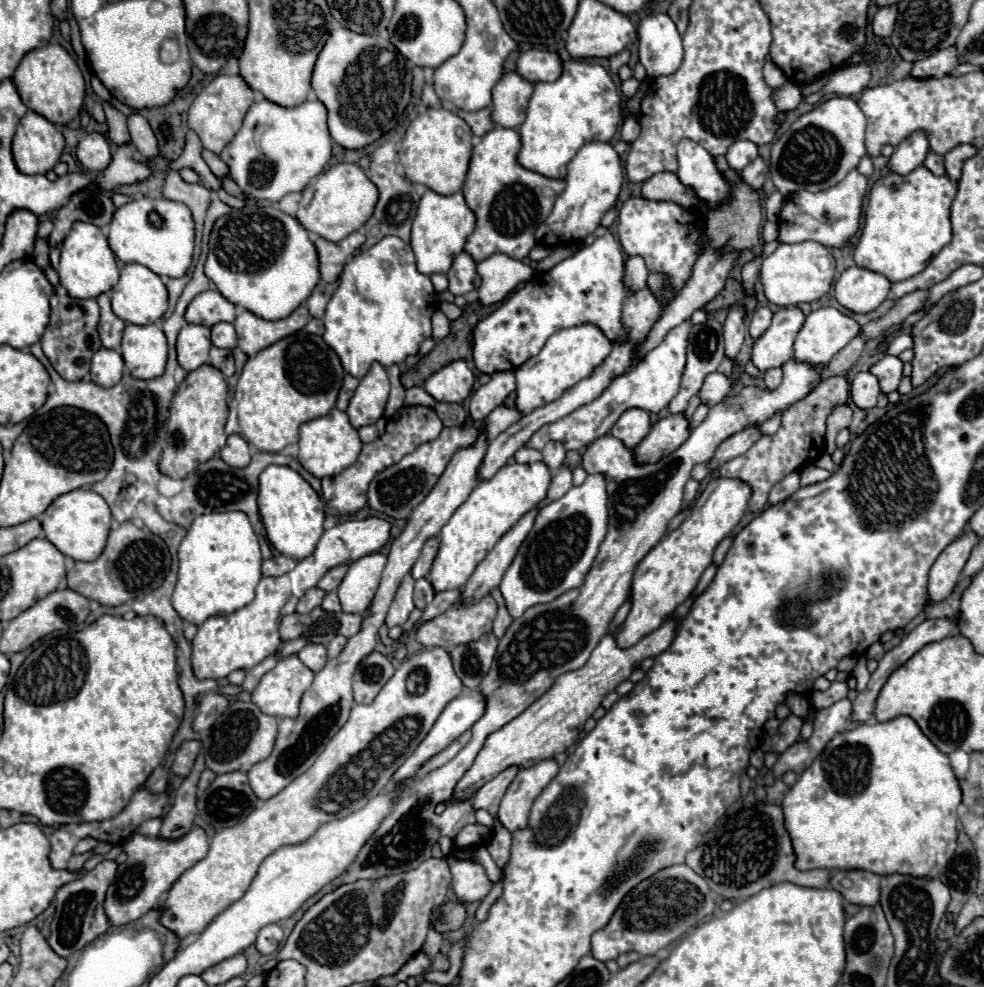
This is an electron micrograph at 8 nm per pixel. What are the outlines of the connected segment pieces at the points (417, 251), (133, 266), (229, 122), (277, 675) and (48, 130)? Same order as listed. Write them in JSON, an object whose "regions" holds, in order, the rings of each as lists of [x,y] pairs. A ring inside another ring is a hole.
{"regions":[[[[428,189],[418,205],[416,219],[412,223],[412,249],[418,261],[418,271],[424,275],[430,273],[446,273],[452,265],[454,257],[464,249],[468,235],[476,227],[476,215],[464,201],[462,193],[454,195],[438,195],[436,191]]],[[[126,263],[122,267],[120,281],[110,289],[110,293],[112,293],[114,313],[126,323],[134,323],[134,325],[156,323],[158,319],[162,319],[162,315],[168,309],[166,285],[162,283],[162,279],[156,273],[152,273],[148,267],[138,265],[138,263]]],[[[218,75],[192,101],[188,111],[188,129],[192,129],[200,137],[202,147],[210,149],[212,153],[220,153],[242,127],[244,115],[254,103],[254,97],[254,91],[240,75]]],[[[298,659],[278,661],[258,683],[252,703],[274,717],[296,717],[304,691],[312,685],[314,673]]],[[[28,111],[16,127],[12,153],[16,167],[26,175],[48,173],[62,155],[62,133],[42,115]]]]}

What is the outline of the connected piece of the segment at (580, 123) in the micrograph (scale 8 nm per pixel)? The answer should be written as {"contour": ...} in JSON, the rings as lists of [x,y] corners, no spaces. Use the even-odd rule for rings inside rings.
{"contour":[[[566,61],[564,73],[560,79],[556,79],[554,83],[534,83],[534,93],[528,103],[526,121],[520,125],[522,149],[518,153],[518,163],[534,173],[540,173],[552,179],[564,179],[566,167],[572,161],[572,157],[578,153],[578,149],[590,141],[606,141],[606,143],[612,141],[620,123],[622,123],[620,95],[610,73],[598,63]]]}

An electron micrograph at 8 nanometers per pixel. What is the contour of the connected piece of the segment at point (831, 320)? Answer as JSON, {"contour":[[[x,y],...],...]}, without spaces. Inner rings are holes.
{"contour":[[[822,307],[806,317],[794,343],[794,357],[812,365],[828,363],[860,331],[858,321],[834,307]]]}

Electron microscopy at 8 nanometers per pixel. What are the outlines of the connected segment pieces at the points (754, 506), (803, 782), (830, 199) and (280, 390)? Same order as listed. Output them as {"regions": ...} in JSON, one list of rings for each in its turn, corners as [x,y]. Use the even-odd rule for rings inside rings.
{"regions":[[[[834,375],[822,381],[806,399],[794,403],[784,411],[780,429],[774,435],[762,435],[744,455],[724,463],[718,471],[722,477],[738,477],[752,487],[752,497],[748,501],[748,511],[760,513],[768,505],[770,489],[804,465],[814,463],[826,451],[826,417],[832,413],[836,405],[846,405],[848,401],[848,381],[842,375]],[[808,459],[808,461],[806,461]]],[[[908,717],[884,723],[862,723],[852,731],[838,733],[802,777],[788,789],[782,809],[786,829],[796,851],[796,867],[806,869],[864,869],[876,875],[906,873],[936,877],[956,851],[956,823],[962,791],[944,755]]],[[[856,169],[850,171],[838,185],[810,193],[810,191],[798,191],[786,199],[786,205],[780,213],[778,225],[780,225],[780,243],[802,243],[802,241],[818,241],[824,247],[840,247],[844,245],[860,227],[860,215],[862,215],[862,201],[866,195],[868,181],[864,175],[860,175]]],[[[298,331],[262,349],[246,361],[234,393],[242,437],[258,447],[258,451],[270,453],[298,443],[298,427],[316,417],[324,417],[336,405],[342,377],[344,369],[338,355],[320,335]]]]}

